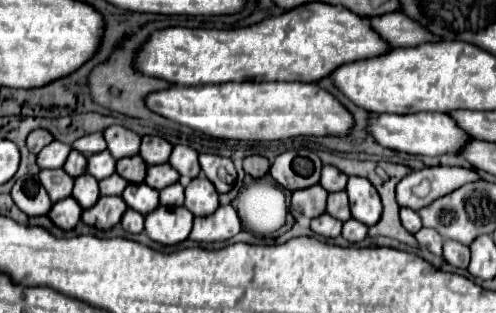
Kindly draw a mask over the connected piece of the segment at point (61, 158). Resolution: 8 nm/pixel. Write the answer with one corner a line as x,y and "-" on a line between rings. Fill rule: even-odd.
58,140
50,142
46,148
40,150
38,154
38,166
40,168
62,168
68,154
70,154
70,146
68,144
62,144

